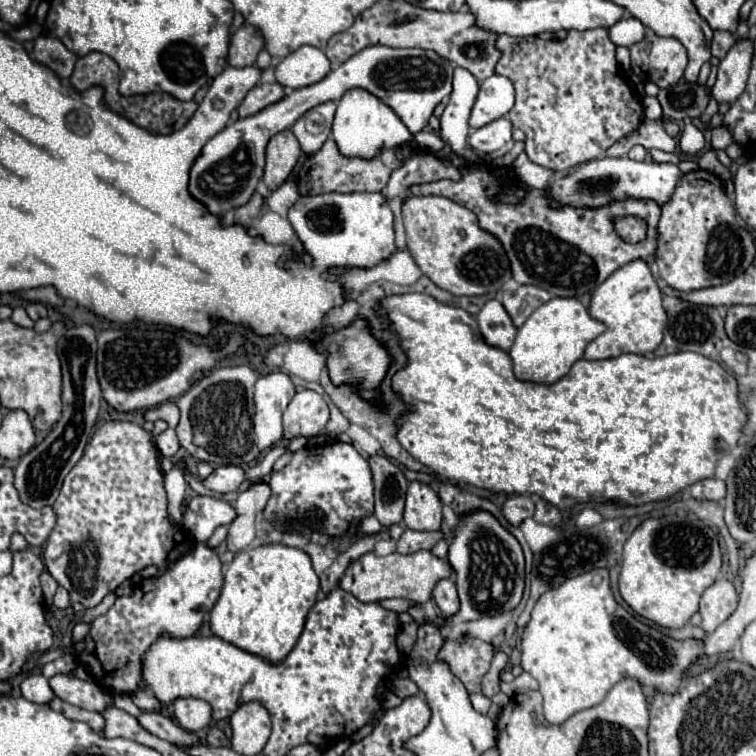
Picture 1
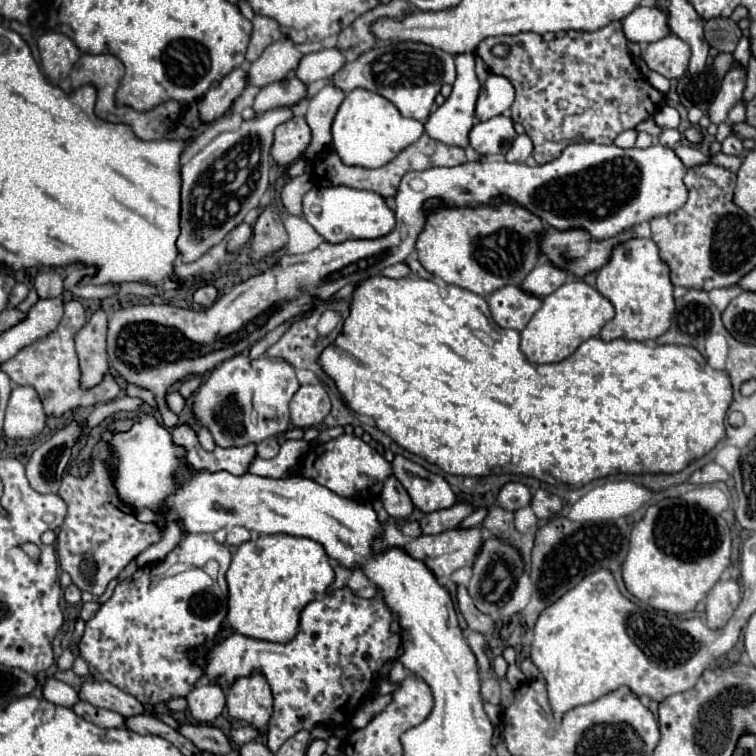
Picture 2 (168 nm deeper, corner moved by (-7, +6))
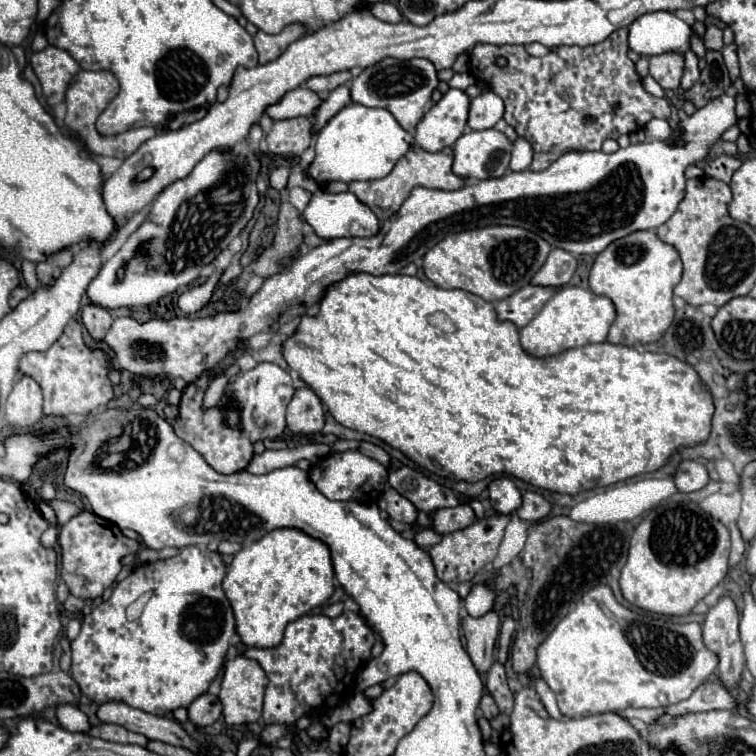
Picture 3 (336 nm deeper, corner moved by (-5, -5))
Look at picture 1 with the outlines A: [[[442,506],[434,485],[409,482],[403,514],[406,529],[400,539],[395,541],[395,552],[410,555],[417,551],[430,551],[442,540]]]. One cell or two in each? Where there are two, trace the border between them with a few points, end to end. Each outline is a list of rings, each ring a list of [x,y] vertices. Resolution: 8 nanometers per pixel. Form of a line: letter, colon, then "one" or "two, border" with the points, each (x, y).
A: two, border (406, 528), (423, 530), (439, 531)

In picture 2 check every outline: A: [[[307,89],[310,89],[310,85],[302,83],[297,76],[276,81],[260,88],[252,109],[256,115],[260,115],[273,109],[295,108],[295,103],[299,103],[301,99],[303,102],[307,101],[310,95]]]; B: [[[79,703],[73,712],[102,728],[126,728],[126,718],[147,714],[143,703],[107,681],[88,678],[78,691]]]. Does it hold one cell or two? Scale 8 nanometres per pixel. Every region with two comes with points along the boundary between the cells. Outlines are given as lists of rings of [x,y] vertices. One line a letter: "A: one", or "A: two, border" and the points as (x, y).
A: one
B: two, border (80, 700), (86, 700), (90, 704), (113, 710), (126, 717)

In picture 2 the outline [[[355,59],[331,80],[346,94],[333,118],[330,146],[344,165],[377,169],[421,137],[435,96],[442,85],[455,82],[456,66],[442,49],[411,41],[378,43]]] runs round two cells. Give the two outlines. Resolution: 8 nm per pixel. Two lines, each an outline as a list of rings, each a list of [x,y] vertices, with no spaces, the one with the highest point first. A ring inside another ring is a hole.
[[[395,41],[378,43],[371,50],[357,55],[357,61],[349,60],[344,67],[332,77],[331,83],[349,93],[355,89],[367,89],[391,101],[403,117],[421,122],[429,117],[435,96],[442,85],[455,82],[454,56],[433,48],[426,43]]]
[[[358,88],[345,94],[333,118],[330,146],[344,165],[377,169],[417,141],[423,132],[424,122],[403,117],[399,109],[379,93]]]

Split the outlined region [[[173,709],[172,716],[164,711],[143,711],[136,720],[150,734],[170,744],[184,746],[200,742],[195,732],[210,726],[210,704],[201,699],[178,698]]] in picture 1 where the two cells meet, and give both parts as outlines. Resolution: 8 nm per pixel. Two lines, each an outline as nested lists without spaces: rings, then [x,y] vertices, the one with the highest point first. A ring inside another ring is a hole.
[[[178,698],[173,703],[173,709],[175,723],[189,732],[208,727],[212,721],[210,704],[201,699]]]
[[[143,711],[136,720],[150,734],[170,744],[184,746],[200,742],[195,732],[182,729],[175,723],[172,716],[165,714],[164,711]]]

